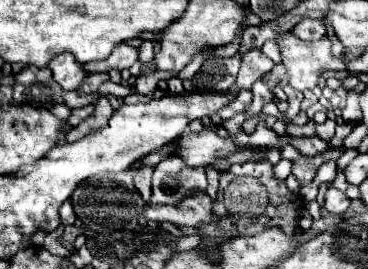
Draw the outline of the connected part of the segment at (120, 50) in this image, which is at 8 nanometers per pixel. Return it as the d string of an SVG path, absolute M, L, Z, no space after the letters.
M119 43L107 59L87 63L87 71L91 71L91 73L111 71L111 69L123 71L123 69L131 67L133 63L137 63L137 59L139 59L139 49L141 49L141 47L133 47L133 45L129 45L129 43Z

